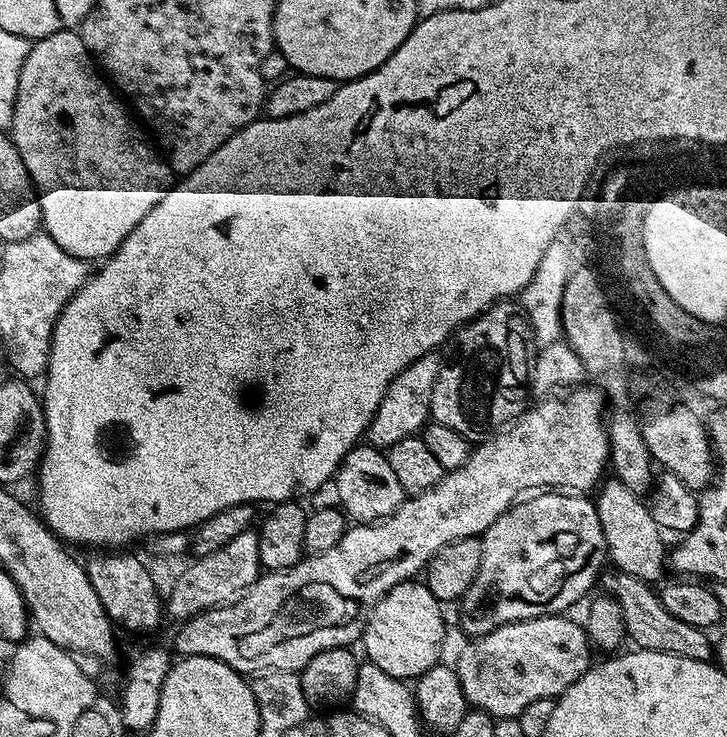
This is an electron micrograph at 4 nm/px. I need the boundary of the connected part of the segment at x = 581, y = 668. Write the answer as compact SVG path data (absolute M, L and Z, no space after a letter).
M564 614L554 616L539 616L533 620L519 620L506 626L498 626L498 630L490 630L490 634L478 636L467 641L468 645L460 652L460 657L454 660L458 674L458 682L462 684L462 694L468 699L473 709L490 714L501 721L518 718L530 702L559 698L561 694L582 674L593 667L594 649L584 632L583 623L567 620Z

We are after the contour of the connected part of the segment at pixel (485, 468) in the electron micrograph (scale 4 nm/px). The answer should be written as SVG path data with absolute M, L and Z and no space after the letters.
M577 387L571 394L565 395L568 396L565 400L556 400L560 398L541 399L537 403L540 404L537 408L529 407L524 415L511 426L497 432L494 436L488 437L487 440L477 443L472 455L458 470L445 472L444 477L430 490L415 493L411 498L405 499L404 503L398 506L398 510L392 516L388 516L374 524L356 524L349 527L347 534L342 538L342 542L338 542L338 546L334 546L334 550L326 550L326 554L308 556L303 560L299 560L294 567L288 568L284 572L265 571L260 579L255 584L250 585L248 591L239 600L235 600L233 604L226 604L223 608L211 608L205 612L199 612L192 619L183 621L177 627L180 629L177 630L176 637L172 640L173 649L171 648L171 651L180 658L185 656L209 656L215 660L226 662L226 666L230 666L235 672L241 674L249 674L248 672L252 672L251 674L263 674L269 670L273 672L299 673L318 653L328 651L331 648L343 648L354 645L352 643L355 640L357 643L363 637L368 616L374 610L376 603L383 598L384 593L389 592L394 586L398 586L403 580L419 577L427 569L430 558L434 558L434 554L438 554L438 550L442 550L442 546L467 536L480 536L507 508L517 503L529 490L571 490L576 494L588 494L605 479L606 469L609 467L606 407L604 408L606 400L599 387L588 387Z

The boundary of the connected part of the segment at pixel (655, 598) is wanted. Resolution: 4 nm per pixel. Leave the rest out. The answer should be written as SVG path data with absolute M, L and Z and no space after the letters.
M619 570L605 571L602 576L602 588L607 595L612 596L622 606L624 631L629 641L633 640L637 649L646 652L669 652L682 658L708 660L710 656L709 633L703 628L695 628L682 622L682 618L674 618L670 610L662 606L659 595L651 592L649 585L643 580Z

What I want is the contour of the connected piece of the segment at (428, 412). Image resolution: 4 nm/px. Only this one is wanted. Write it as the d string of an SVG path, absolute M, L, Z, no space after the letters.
M439 351L422 354L406 370L402 370L390 382L382 402L378 402L378 410L368 423L366 440L371 447L386 450L394 446L394 442L402 442L402 438L417 435L429 423L432 415L432 395L434 382L438 382L438 374L442 370L444 360Z

